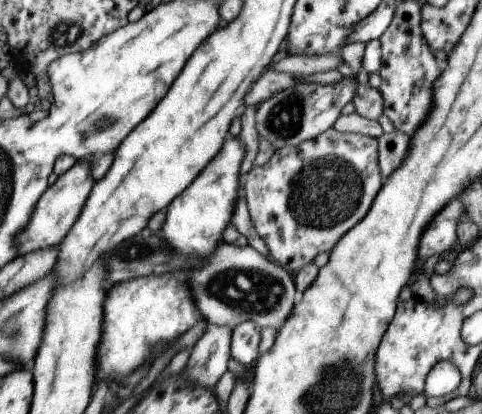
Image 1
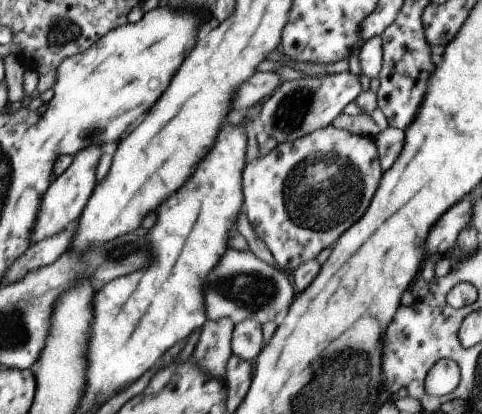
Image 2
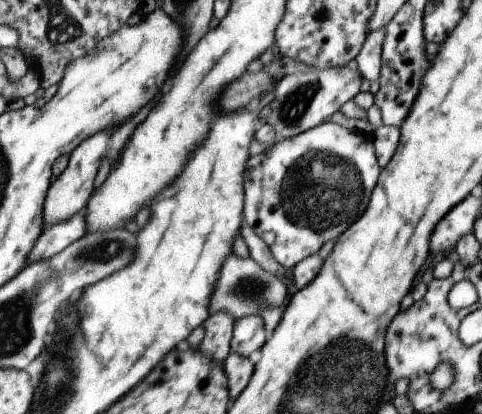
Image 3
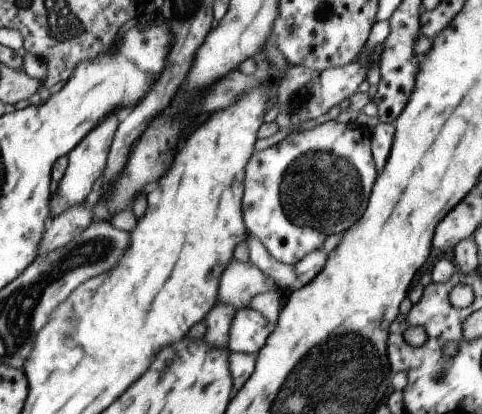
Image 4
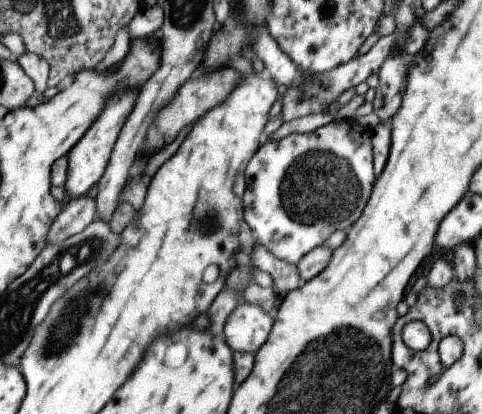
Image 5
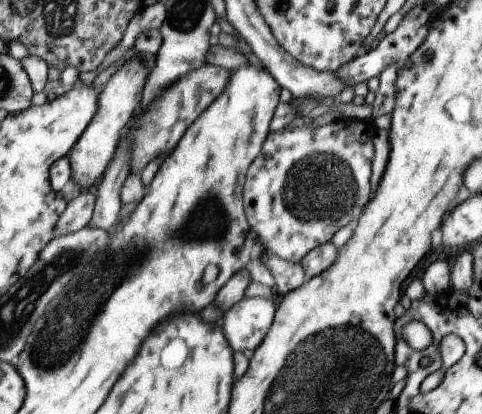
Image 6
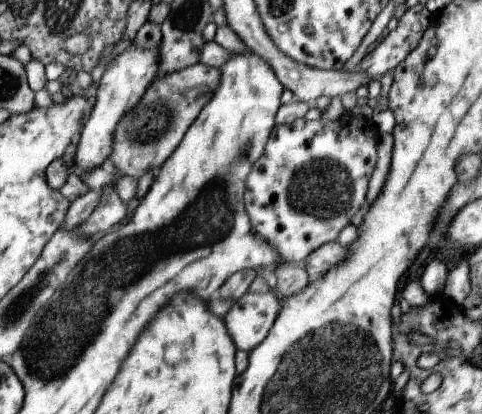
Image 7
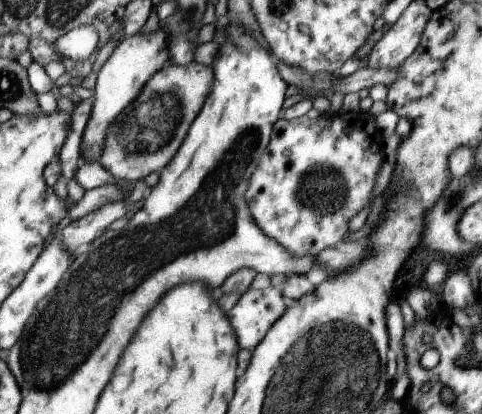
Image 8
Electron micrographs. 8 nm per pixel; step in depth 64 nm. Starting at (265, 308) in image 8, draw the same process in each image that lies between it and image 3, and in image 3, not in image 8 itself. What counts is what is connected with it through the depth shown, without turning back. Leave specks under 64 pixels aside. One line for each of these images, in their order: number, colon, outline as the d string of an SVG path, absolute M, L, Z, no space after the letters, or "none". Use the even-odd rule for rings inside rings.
3: M243 316L233 322L231 336L231 354L249 356L255 350L261 350L267 342L267 330L261 316Z
4: M251 308L235 310L235 316L229 326L227 350L237 354L259 352L265 346L269 334L271 334L271 326L261 312Z
5: M241 300L225 320L223 340L237 354L255 354L267 340L273 322L273 316L265 308Z
6: M243 298L233 304L221 318L223 334L233 352L251 354L269 332L275 312L271 298Z
7: M275 290L265 294L245 292L237 302L233 302L229 312L223 316L223 322L237 350L255 350L267 336L281 308L283 300L277 300Z

